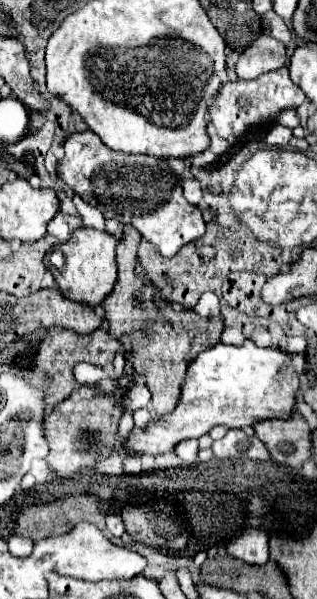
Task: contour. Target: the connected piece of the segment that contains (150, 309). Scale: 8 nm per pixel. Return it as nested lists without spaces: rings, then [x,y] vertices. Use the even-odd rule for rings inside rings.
[[[125,225],[125,237],[117,245],[117,267],[119,279],[117,285],[103,301],[105,321],[109,323],[109,333],[121,343],[125,359],[131,363],[131,373],[135,377],[143,377],[145,385],[151,391],[153,411],[157,417],[171,413],[181,397],[183,375],[199,351],[205,351],[219,343],[223,331],[223,319],[203,319],[193,311],[175,313],[175,327],[161,315],[155,303],[155,287],[147,285],[141,277],[135,275],[137,267],[137,245],[141,237],[137,229]]]

